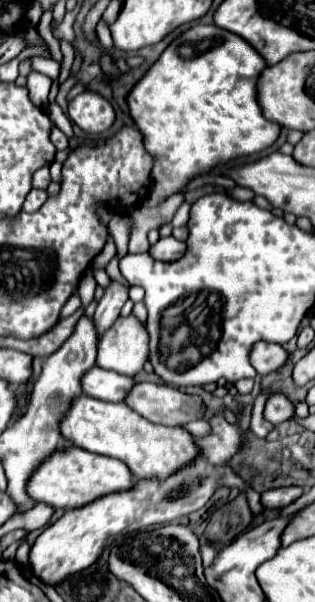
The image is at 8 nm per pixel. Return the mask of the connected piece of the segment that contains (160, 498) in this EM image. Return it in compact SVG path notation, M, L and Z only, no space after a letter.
M214 414L208 424L208 436L194 436L194 444L198 446L200 456L196 456L196 460L170 474L166 480L134 480L132 488L128 490L112 492L80 508L66 510L52 526L48 526L38 536L36 544L32 546L30 564L34 574L46 584L58 584L60 580L64 580L64 576L70 576L72 572L80 572L92 566L102 554L102 550L108 546L108 542L118 534L146 530L169 524L174 518L188 516L190 512L200 510L222 486L246 492L252 512L263 512L265 508L260 502L260 494L252 488L246 488L246 482L242 482L242 478L230 466L232 456L238 454L244 446L244 434L240 426L228 424L222 414Z

